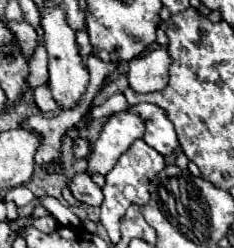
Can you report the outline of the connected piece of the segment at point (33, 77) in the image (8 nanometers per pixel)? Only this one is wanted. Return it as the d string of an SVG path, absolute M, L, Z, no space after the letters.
M39 43L39 49L35 51L33 59L29 61L29 73L27 73L27 79L25 79L25 93L35 89L35 87L39 87L39 85L43 85L47 79L49 79L47 53L45 53L45 49Z

